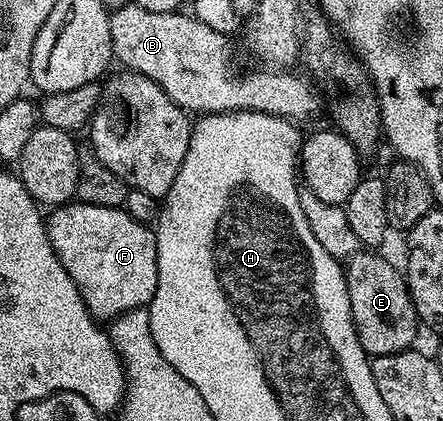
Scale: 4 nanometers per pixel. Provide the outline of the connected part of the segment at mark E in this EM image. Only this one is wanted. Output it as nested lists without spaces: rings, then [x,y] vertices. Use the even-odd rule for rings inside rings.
[[[356,252],[346,259],[345,273],[349,288],[349,308],[361,348],[369,356],[399,354],[416,345],[421,323],[407,291],[407,279],[379,252]]]

